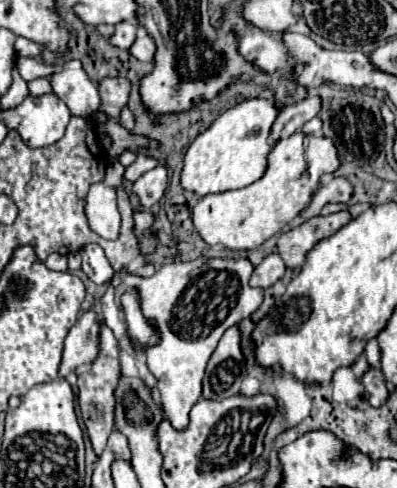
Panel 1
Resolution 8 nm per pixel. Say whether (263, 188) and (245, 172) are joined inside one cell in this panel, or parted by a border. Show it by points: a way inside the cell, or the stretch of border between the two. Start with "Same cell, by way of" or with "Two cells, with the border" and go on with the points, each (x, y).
Two cells, with the border (199, 198), (211, 195), (212, 193), (243, 189), (261, 179), (268, 170), (268, 157), (276, 146), (276, 142)

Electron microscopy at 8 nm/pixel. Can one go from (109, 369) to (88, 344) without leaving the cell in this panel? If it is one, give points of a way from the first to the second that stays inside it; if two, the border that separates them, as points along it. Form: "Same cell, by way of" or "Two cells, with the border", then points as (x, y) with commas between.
Two cells, with the border (76, 374), (80, 371), (88, 370), (89, 364), (92, 364), (93, 360), (97, 359), (98, 353), (100, 352), (100, 331), (103, 326)

